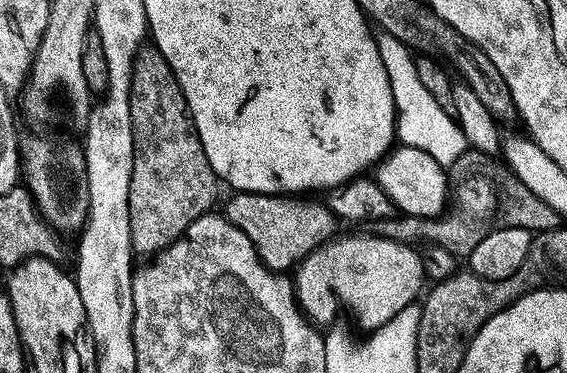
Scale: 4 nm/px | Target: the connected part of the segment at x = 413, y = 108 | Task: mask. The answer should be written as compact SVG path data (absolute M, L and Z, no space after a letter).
M385 32L377 35L380 48L380 60L384 60L384 72L388 72L388 84L392 84L392 100L394 101L394 113L396 115L396 138L403 146L420 148L432 152L438 140L438 130L455 129L453 117L436 103L433 96L428 94L417 75L415 55L410 54L411 47L393 38Z

